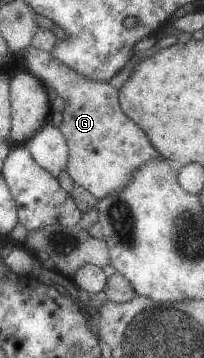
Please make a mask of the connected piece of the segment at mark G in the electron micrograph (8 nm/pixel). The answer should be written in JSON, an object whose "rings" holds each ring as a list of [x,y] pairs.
{"rings":[[[31,45],[18,54],[23,56],[25,68],[31,74],[64,99],[65,108],[61,112],[61,126],[58,129],[68,146],[65,171],[75,185],[86,188],[99,200],[113,190],[123,190],[137,166],[161,157],[143,130],[121,112],[117,89],[99,80],[83,78],[75,70],[57,62],[50,53]]]}

